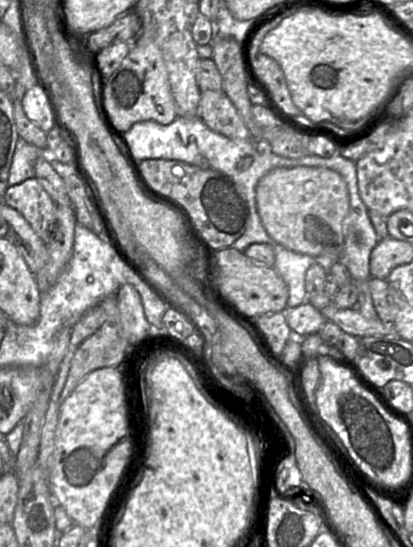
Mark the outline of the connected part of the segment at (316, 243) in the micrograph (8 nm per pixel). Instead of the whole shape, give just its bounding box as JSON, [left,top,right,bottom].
[256,167,350,257]

